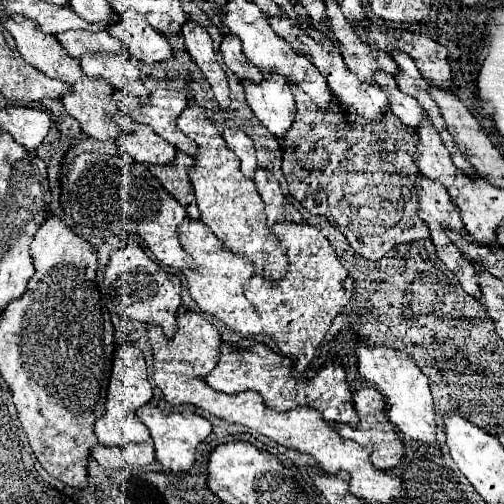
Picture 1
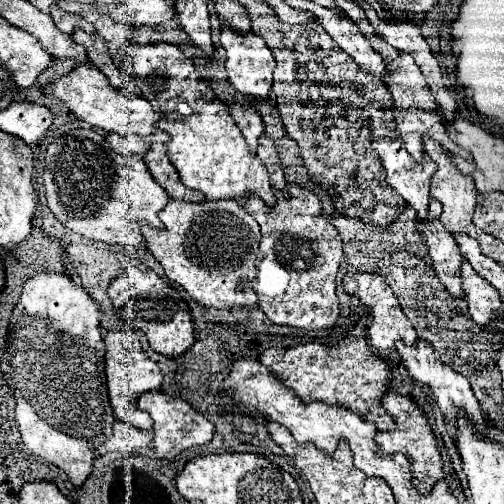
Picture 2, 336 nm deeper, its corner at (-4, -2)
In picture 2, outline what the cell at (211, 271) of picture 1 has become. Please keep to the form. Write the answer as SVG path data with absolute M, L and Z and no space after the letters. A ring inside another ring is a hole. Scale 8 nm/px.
M170 200L168 206L158 214L164 222L162 230L150 228L144 224L142 234L146 238L148 250L160 260L166 276L178 282L200 306L204 308L236 308L236 294L254 294L252 282L256 276L256 250L260 244L260 228L256 220L246 212L246 208L234 200L218 202L182 202Z

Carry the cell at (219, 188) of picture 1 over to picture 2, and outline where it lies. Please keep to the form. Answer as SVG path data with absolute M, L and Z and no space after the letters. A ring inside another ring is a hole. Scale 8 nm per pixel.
M168 42L138 46L136 52L126 58L122 70L128 76L150 76L139 78L139 91L134 95L144 96L154 108L166 114L158 128L172 136L166 144L170 162L178 170L186 188L202 192L206 200L242 202L248 196L260 196L266 206L272 206L274 198L270 192L266 168L254 154L248 152L246 140L234 124L226 104L222 104L206 86L192 60L186 58L178 46Z

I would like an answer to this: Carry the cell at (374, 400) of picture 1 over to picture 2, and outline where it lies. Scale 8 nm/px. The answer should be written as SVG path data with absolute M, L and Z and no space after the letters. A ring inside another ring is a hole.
M388 392L384 394L382 398L382 406L384 410L392 416L396 428L390 430L390 432L378 432L376 434L376 444L382 452L402 452L404 456L408 456L410 464L412 464L412 482L414 486L428 494L432 490L432 486L442 480L442 458L440 458L440 452L438 452L438 446L436 446L436 438L434 434L430 432L430 426L428 426L428 420L424 416L424 412L406 396L402 394L396 394L396 392Z

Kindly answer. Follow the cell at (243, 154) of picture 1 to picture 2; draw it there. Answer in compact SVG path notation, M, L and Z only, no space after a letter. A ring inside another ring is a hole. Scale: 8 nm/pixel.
M232 104L230 106L230 114L236 122L236 126L242 130L246 142L248 142L248 148L250 152L254 154L256 152L256 146L258 146L258 138L260 134L264 132L264 124L262 124L262 118L258 116L258 112L254 112L252 108L242 108L238 104Z

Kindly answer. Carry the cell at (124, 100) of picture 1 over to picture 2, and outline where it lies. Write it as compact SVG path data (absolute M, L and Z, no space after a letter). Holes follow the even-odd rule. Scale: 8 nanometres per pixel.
M78 66L68 76L56 80L52 86L46 86L46 92L58 96L80 120L106 131L108 134L136 134L150 136L156 132L156 124L164 118L162 112L156 112L150 102L142 96L131 98L123 96L113 88L107 77L94 66Z

